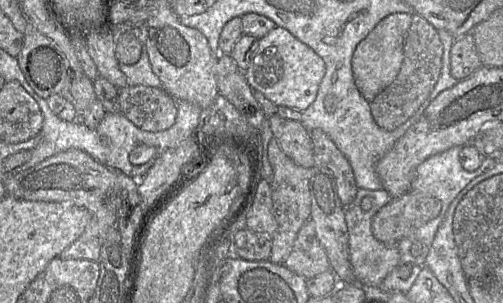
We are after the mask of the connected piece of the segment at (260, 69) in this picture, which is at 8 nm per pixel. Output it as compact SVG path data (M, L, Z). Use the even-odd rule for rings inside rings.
M276 26L259 39L251 64L244 73L251 89L262 93L276 106L304 111L316 99L325 69L324 60L314 50L285 28Z

